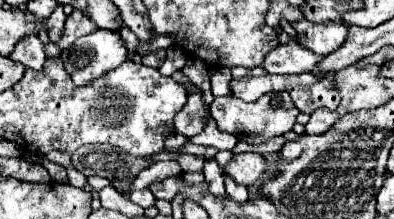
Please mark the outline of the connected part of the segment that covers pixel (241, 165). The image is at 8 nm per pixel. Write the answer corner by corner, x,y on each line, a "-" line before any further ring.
236,154
226,166
224,166
224,174
234,178
240,184
256,184
262,174
266,172
266,162
260,154

